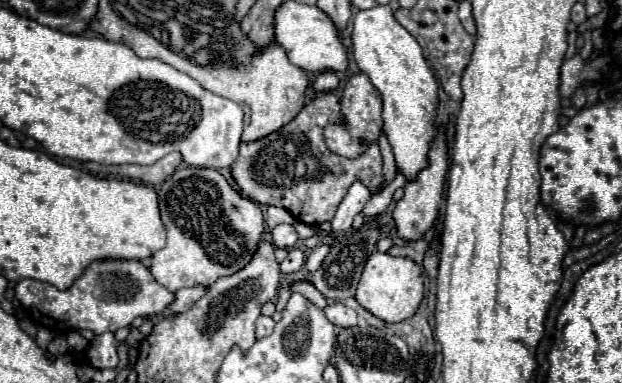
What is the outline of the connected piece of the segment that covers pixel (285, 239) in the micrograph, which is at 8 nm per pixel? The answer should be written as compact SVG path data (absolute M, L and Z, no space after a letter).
M278 225L272 229L272 243L276 247L290 249L296 245L296 241L298 241L298 233L296 233L294 225Z

